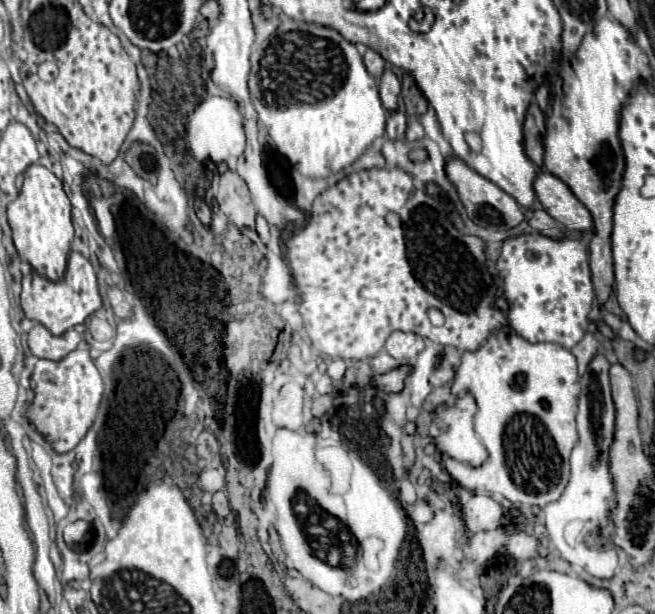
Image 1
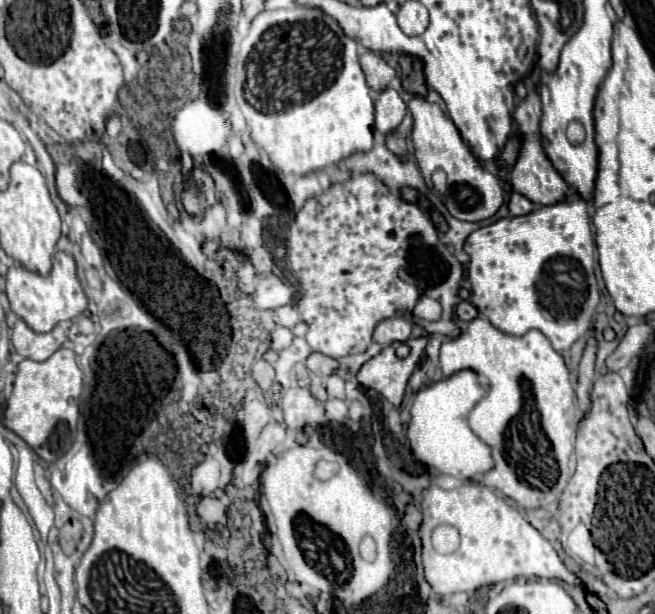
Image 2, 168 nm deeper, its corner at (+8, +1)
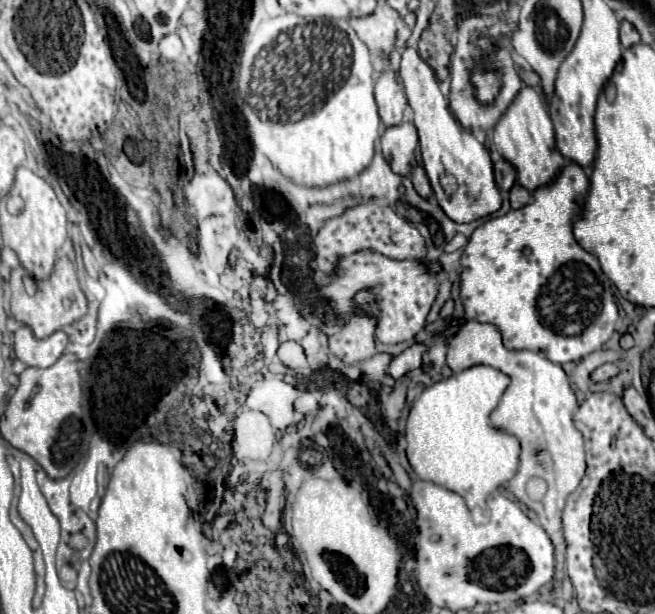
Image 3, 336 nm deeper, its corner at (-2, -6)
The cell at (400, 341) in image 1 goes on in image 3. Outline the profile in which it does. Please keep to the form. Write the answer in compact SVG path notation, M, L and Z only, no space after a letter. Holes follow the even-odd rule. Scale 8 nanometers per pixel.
M358 252L348 258L342 258L340 268L342 272L338 276L326 278L326 298L338 314L350 314L354 294L362 288L370 288L374 290L378 302L376 338L382 344L400 344L416 338L416 334L424 328L426 316L438 292L438 280L434 274L424 270L418 262L398 262L374 252Z

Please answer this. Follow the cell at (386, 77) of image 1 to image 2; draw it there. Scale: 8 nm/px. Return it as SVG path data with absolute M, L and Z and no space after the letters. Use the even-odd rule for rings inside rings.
M386 89L376 97L376 129L386 137L402 123L406 115L406 103L394 89Z

